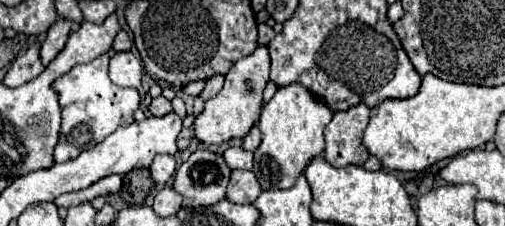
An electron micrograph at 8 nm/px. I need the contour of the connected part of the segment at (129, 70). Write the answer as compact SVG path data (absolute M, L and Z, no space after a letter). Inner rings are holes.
M126 51L126 53L116 53L110 59L110 79L112 83L120 87L140 87L140 77L142 77L142 61Z

